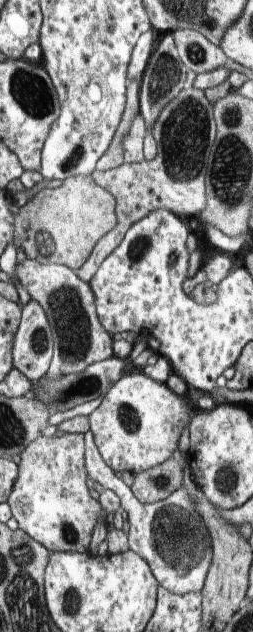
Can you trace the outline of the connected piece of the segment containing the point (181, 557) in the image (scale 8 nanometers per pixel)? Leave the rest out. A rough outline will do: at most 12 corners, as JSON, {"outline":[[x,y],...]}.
{"outline":[[83,435],[90,479],[116,493],[128,514],[129,549],[160,587],[201,591],[209,526],[181,487],[140,503]]}

